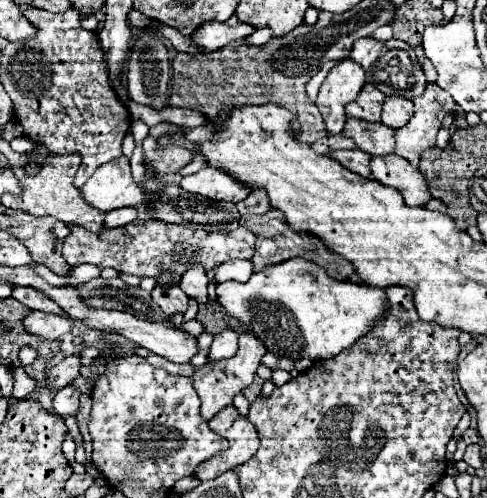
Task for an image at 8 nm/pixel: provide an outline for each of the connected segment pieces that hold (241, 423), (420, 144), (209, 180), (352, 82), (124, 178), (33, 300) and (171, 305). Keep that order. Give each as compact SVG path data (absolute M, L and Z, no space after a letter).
M234 406L220 410L208 422L208 426L212 432L226 438L230 442L230 448L222 454L202 462L196 468L196 478L202 482L218 478L222 472L248 462L248 458L252 458L256 454L258 444L260 444L256 428L248 422L248 418L242 418Z
M428 84L426 92L420 98L414 98L414 116L410 118L410 122L404 128L396 130L396 150L394 152L400 158L408 160L412 166L418 166L420 154L436 144L436 134L442 126L442 120L450 112L454 112L454 100L444 90L440 90L440 86Z
M202 168L200 172L182 178L180 186L186 192L200 194L204 198L218 200L218 202L232 202L232 204L244 200L250 194L250 190L246 190L232 176L214 168Z
M350 58L336 64L326 80L320 86L316 106L324 118L328 134L340 134L346 122L344 106L348 102L354 102L354 98L360 94L362 86L366 84L364 70L352 62Z
M126 156L100 166L82 186L80 194L84 202L102 212L126 206L136 208L144 202L144 190L132 180L130 160Z
M14 286L14 298L18 302L22 302L24 306L28 306L30 310L40 310L40 312L48 312L48 314L64 314L64 310L56 302L52 302L50 298L46 298L42 292L38 292L34 288Z
M170 284L170 286L156 286L152 290L152 300L156 300L156 304L166 312L166 314L178 314L178 312L186 312L188 308L188 298L182 292L182 288L178 284Z

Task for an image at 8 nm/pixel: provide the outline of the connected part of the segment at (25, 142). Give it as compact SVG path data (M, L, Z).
M16 138L10 142L10 146L15 152L29 153L36 147L36 144L28 138Z

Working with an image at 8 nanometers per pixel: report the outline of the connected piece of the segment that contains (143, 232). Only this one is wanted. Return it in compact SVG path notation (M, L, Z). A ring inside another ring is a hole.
M134 220L126 226L102 230L98 234L82 226L72 226L70 236L64 240L62 256L70 266L94 264L100 270L114 268L118 272L134 274L138 278L154 278L156 282L160 282L160 274L164 270L172 272L172 276L180 280L186 274L186 270L190 270L192 266L202 266L206 272L210 272L214 266L230 258L250 260L254 254L254 242L256 242L254 234L242 226L236 230L206 232L206 230L190 230L180 224L166 224L158 220Z

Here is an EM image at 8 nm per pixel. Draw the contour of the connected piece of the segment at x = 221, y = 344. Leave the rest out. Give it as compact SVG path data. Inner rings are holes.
M224 330L218 336L214 336L214 342L208 352L208 362L232 358L232 354L236 354L236 350L238 350L238 334L234 330Z

